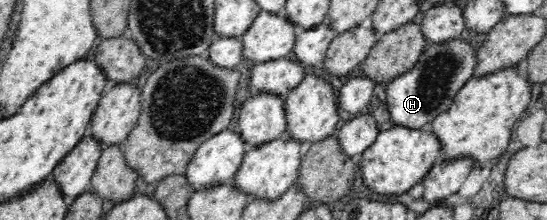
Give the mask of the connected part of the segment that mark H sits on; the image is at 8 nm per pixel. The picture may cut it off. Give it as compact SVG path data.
M460 38L441 44L429 44L420 57L411 72L395 77L386 86L386 105L392 126L428 128L437 115L451 106L456 92L473 78L477 63L473 46Z

